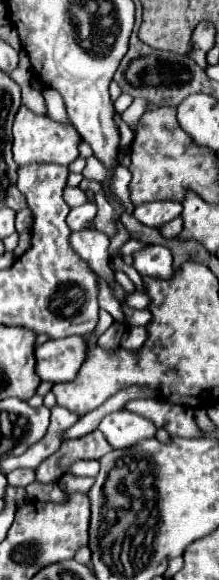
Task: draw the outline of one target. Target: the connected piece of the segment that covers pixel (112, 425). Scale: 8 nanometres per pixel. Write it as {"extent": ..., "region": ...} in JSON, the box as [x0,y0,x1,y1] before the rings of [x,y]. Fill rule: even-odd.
{"extent":[100,408,156,448],"region":[[[125,408],[104,416],[104,420],[100,422],[100,430],[114,448],[134,446],[138,440],[152,438],[156,434],[156,426],[152,420]]]}

